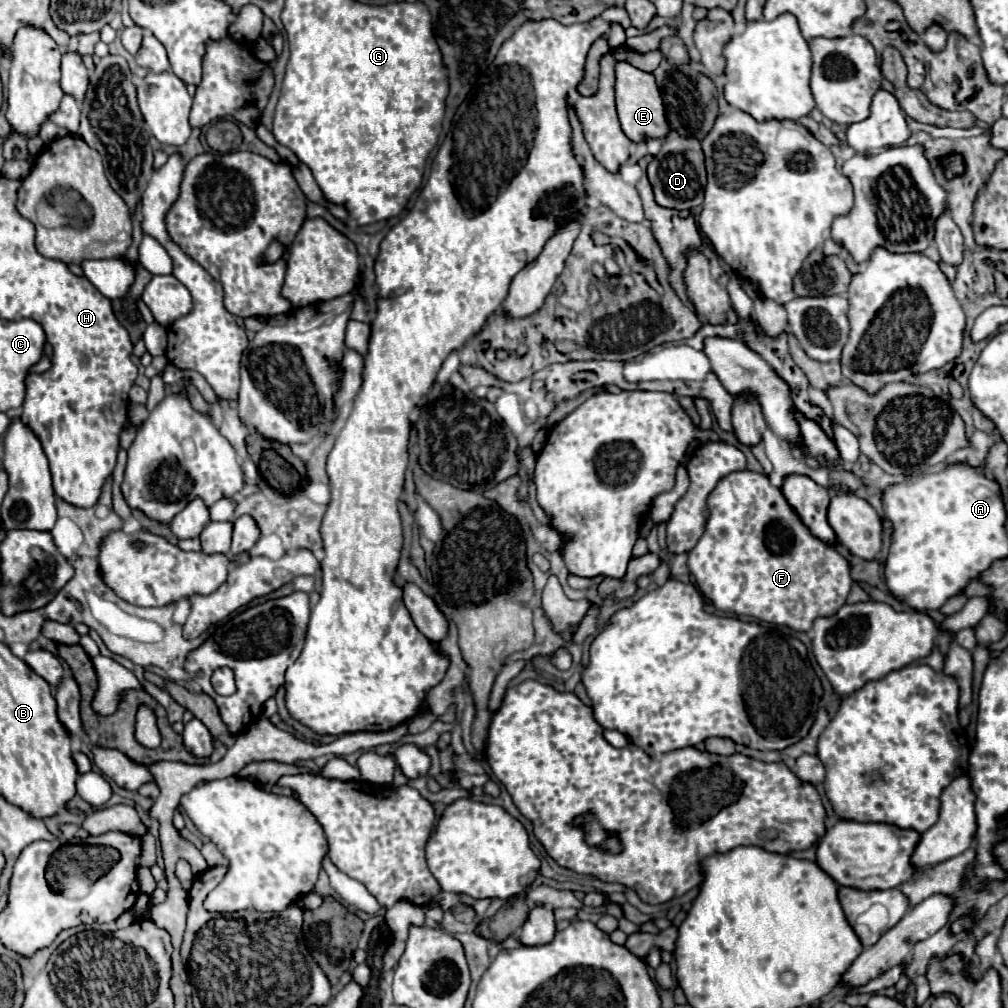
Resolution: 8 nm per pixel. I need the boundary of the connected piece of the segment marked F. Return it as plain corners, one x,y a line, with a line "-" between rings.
741,470
725,476
709,494
707,506
709,518
705,532
689,552
689,572
695,576
701,594
709,598
717,610
737,616
755,616
763,622
807,632
815,618
835,616
837,608
847,602
853,584
853,578
849,580
849,562
833,546
809,532
797,512
787,504
781,490
771,486
765,474

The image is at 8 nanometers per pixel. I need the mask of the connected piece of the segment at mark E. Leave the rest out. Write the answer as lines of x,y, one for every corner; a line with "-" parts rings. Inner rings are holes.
619,62
615,66
615,74
617,74
617,82
615,82
617,112
619,112
621,128
627,134
627,138
633,142
641,142
647,138
667,136
671,132
669,120
665,116
665,106
663,106
663,100
661,100
661,94
659,94
659,88
655,84
653,74
637,70
627,62

